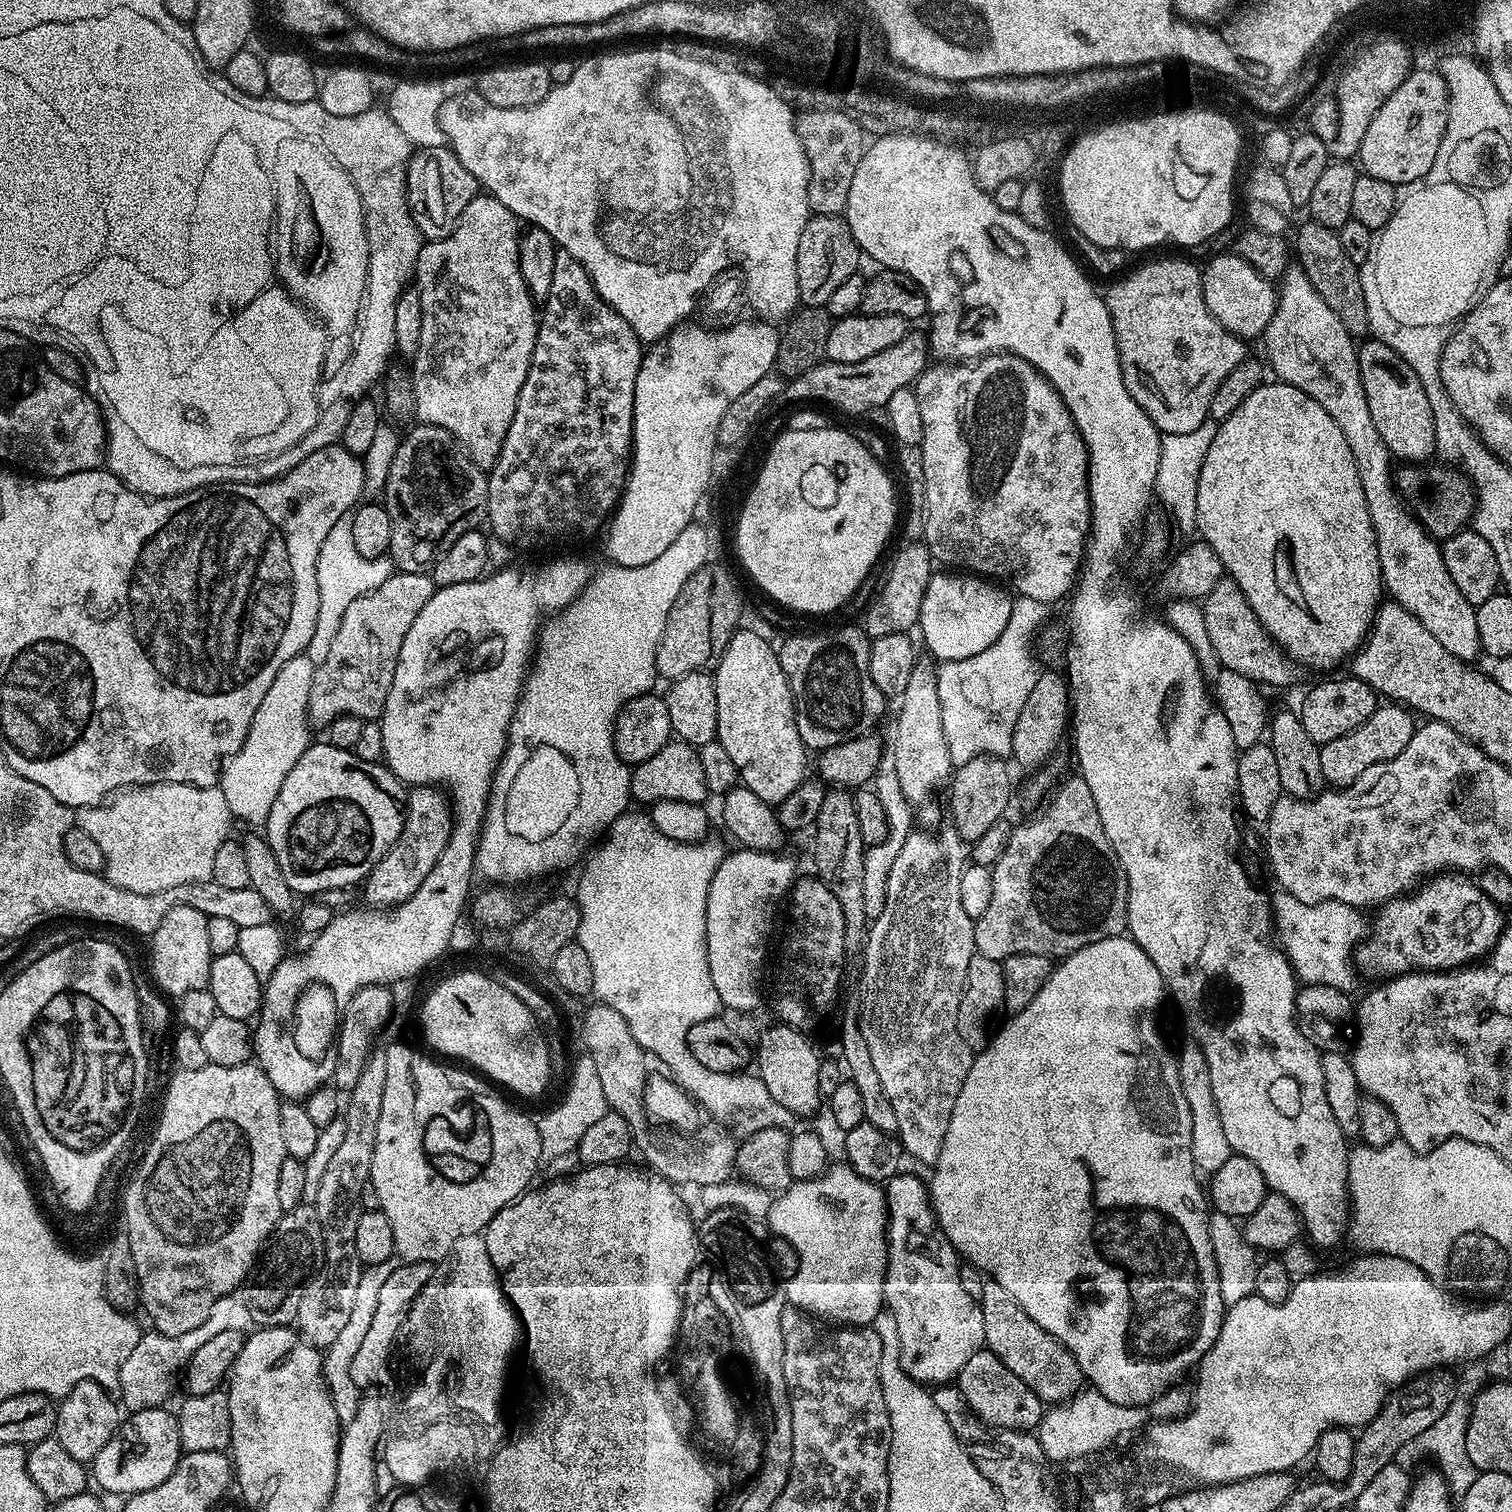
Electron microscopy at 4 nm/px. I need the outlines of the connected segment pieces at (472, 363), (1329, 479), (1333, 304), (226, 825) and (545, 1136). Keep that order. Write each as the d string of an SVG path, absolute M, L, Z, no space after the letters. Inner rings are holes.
M478 194L462 210L453 232L421 247L414 269L414 287L422 298L422 342L418 342L418 354L410 360L415 419L450 430L457 445L485 470L494 467L500 456L536 345L538 304L518 266L520 230L514 213L498 198Z
M1265 382L1254 390L1254 394L1250 394L1250 398L1246 398L1246 402L1242 402L1242 406L1238 406L1238 410L1234 410L1234 414L1230 414L1230 418L1217 423L1214 442L1210 442L1210 450L1206 450L1206 462L1202 462L1202 474L1198 478L1198 510L1196 511L1195 531L1198 533L1199 539L1205 540L1214 550L1214 554L1218 554L1225 573L1246 594L1246 602L1254 610L1258 622L1262 622L1262 626L1268 632L1268 635L1280 645L1280 651L1284 655L1292 657L1297 664L1305 669L1336 668L1344 659L1345 663L1349 658L1355 656L1356 651L1367 641L1368 634L1372 631L1372 622L1376 619L1376 610L1382 603L1382 597L1380 597L1380 592L1382 596L1382 581L1380 579L1380 559L1378 558L1376 535L1374 534L1374 526L1370 522L1370 510L1366 506L1366 494L1362 494L1362 482L1358 478L1358 466L1354 462L1354 454L1350 454L1350 442L1346 442L1346 434L1342 434L1342 430L1338 430L1338 422L1334 422L1334 418L1330 418L1330 414L1326 414L1326 410L1322 410L1322 406L1318 406L1318 402L1314 402L1314 398L1310 398L1302 390L1298 390L1289 384Z
M1309 219L1308 224L1300 228L1300 233L1294 240L1294 256L1298 259L1299 267L1307 272L1314 290L1326 298L1326 306L1334 310L1334 314L1342 321L1342 326L1354 338L1360 338L1368 332L1368 315L1366 314L1366 298L1362 294L1360 269L1350 262L1346 250L1342 250L1340 233L1335 228L1327 228L1314 219ZM1361 335L1361 336L1360 336Z
M178 782L141 784L113 795L105 803L94 804L78 812L78 827L86 830L86 834L90 834L102 849L103 875L114 886L134 894L158 894L162 890L174 890L174 886L212 879L218 846L229 840L231 832L228 831L232 824L232 811L230 806L226 806L226 794L222 794L219 786L203 788Z
M586 1054L581 1055L581 1060L571 1065L570 1079L567 1084L568 1089L565 1090L560 1104L554 1105L549 1112L542 1113L536 1120L542 1142L540 1159L544 1162L556 1160L567 1152L575 1153L582 1134L586 1134L587 1128L594 1126L594 1122L598 1122L598 1118L602 1118L602 1114L609 1111L606 1094L602 1094L602 1082L598 1079L598 1069L594 1067L594 1058Z

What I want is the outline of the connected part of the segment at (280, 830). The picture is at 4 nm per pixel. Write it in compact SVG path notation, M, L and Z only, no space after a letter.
M326 742L309 743L308 749L294 762L294 770L286 774L286 782L282 782L282 790L278 790L278 798L274 798L274 806L270 806L270 818L266 825L266 839L274 850L274 858L278 858L278 866L284 875L284 881L291 886L293 892L303 894L323 894L331 888L348 888L350 884L359 885L374 870L374 866L394 846L398 834L402 834L404 825L404 806L406 803L406 788L383 763L362 762L362 758L356 756L355 751L338 746L330 746Z

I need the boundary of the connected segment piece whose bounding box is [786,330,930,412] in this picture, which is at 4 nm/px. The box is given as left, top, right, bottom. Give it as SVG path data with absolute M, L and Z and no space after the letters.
M912 330L902 338L902 342L890 346L890 350L882 350L882 354L874 354L874 358L849 364L821 362L800 376L791 377L786 384L786 396L792 400L821 400L844 412L883 409L890 402L890 394L894 394L894 390L909 387L929 364L930 345L927 335L923 331Z

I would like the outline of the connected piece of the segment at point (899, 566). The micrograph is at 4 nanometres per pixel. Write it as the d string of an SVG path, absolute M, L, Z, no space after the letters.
M923 543L908 544L892 560L888 577L876 596L876 601L868 608L862 627L869 637L875 638L899 632L911 633L919 625L922 610L922 594L934 574L934 561Z

